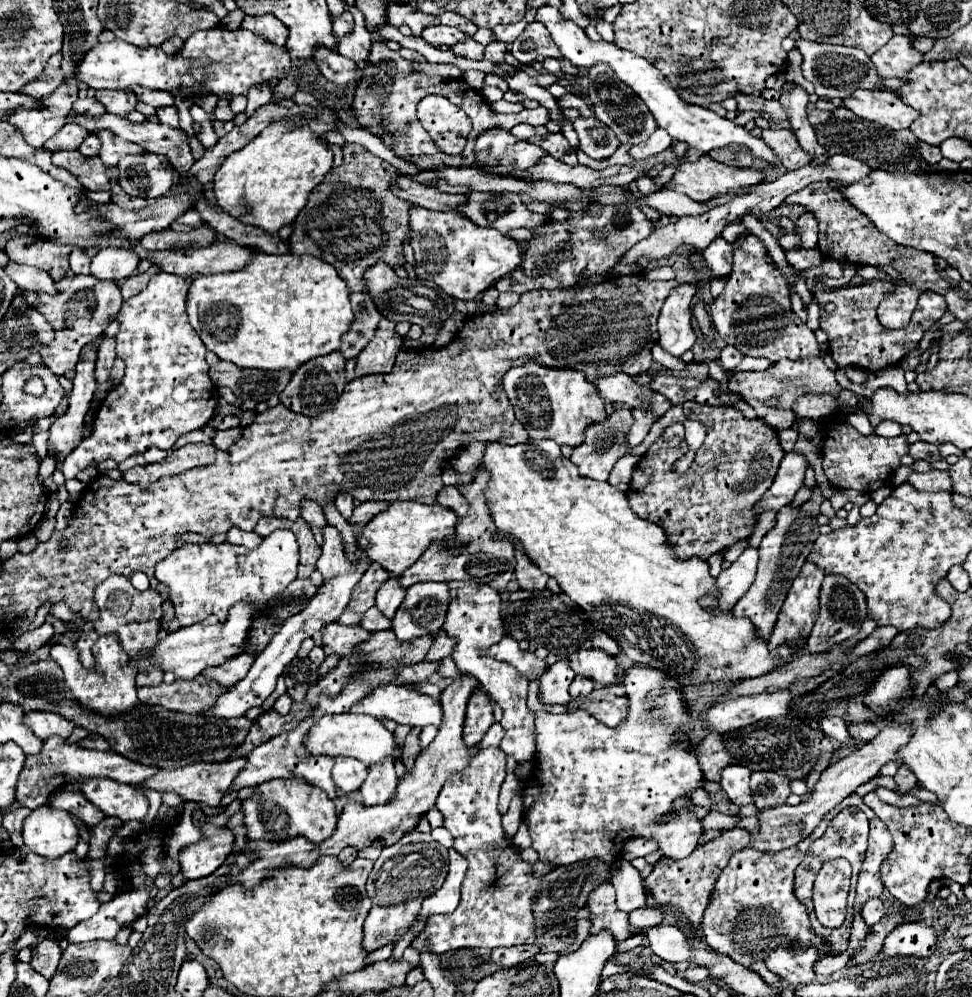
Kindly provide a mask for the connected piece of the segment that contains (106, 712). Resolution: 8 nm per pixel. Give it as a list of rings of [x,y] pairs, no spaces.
[[[116,634],[100,636],[98,642],[94,644],[92,652],[96,658],[96,670],[86,670],[86,668],[82,668],[74,648],[64,648],[64,644],[52,644],[52,648],[50,648],[52,660],[56,660],[58,666],[64,670],[64,680],[66,680],[74,700],[82,708],[88,708],[94,714],[100,714],[104,718],[118,716],[126,710],[134,710],[138,706],[136,682],[134,682],[136,672],[132,668],[128,668],[128,654],[124,652],[122,644],[118,642],[118,636]]]

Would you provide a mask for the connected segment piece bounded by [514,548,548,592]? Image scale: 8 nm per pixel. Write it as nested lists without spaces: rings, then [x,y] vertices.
[[[516,550],[516,570],[514,570],[516,578],[518,578],[518,584],[520,584],[520,590],[528,590],[528,592],[542,592],[546,590],[546,582],[548,582],[548,576],[538,570],[534,566],[534,562],[530,562],[530,558],[526,558],[524,550]]]

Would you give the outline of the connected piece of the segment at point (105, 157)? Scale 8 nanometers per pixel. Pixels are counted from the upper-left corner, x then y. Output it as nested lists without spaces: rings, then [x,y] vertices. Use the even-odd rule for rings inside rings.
[[[100,130],[100,132],[96,132],[96,134],[98,134],[100,142],[102,142],[98,156],[100,156],[100,160],[102,160],[106,166],[116,166],[118,160],[120,160],[122,156],[126,156],[126,154],[140,154],[140,152],[144,152],[138,144],[126,142],[126,140],[122,140],[120,136],[116,136],[116,134],[110,132],[110,130]]]

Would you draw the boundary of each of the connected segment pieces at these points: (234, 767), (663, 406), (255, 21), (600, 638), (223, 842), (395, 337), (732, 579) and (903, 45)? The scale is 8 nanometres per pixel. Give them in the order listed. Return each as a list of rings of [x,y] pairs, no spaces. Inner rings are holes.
[[[234,758],[230,762],[196,762],[192,766],[184,766],[178,770],[162,770],[154,778],[148,778],[144,782],[144,786],[152,788],[152,790],[160,790],[160,792],[170,790],[170,792],[180,794],[184,800],[202,802],[202,804],[216,808],[220,804],[222,796],[228,792],[234,778],[240,774],[242,766],[246,766],[246,758]]]
[[[614,374],[614,376],[606,376],[606,378],[600,378],[594,382],[596,388],[600,390],[602,398],[608,400],[608,402],[620,402],[620,404],[626,404],[628,408],[638,408],[638,406],[648,406],[648,410],[660,418],[666,410],[670,410],[672,402],[648,388],[648,386],[642,386],[636,382],[634,376],[628,376],[628,374]]]
[[[272,14],[246,16],[242,28],[264,36],[268,42],[274,42],[278,46],[286,44],[286,26],[282,26],[282,22],[278,22],[278,18],[274,18]]]
[[[596,630],[592,644],[594,644],[594,648],[600,648],[600,650],[604,650],[608,654],[614,654],[614,656],[620,652],[620,646],[606,632],[602,632],[602,630]]]
[[[204,824],[200,830],[204,832],[204,838],[196,844],[188,844],[178,854],[178,862],[186,880],[196,880],[212,874],[232,852],[234,836],[230,830],[212,824]]]
[[[382,318],[378,324],[378,330],[374,332],[374,338],[366,344],[362,354],[358,354],[356,362],[356,376],[366,374],[382,374],[390,372],[394,366],[394,358],[402,346],[402,336],[396,332],[396,322],[390,322],[388,318]]]
[[[748,546],[740,554],[740,558],[730,568],[722,570],[720,576],[716,578],[718,598],[708,596],[702,598],[700,604],[712,610],[730,610],[730,606],[734,608],[734,604],[746,594],[746,590],[754,582],[756,566],[758,566],[758,548]]]
[[[892,36],[886,46],[872,54],[872,62],[882,78],[904,78],[922,62],[922,54],[912,48],[910,36]]]

